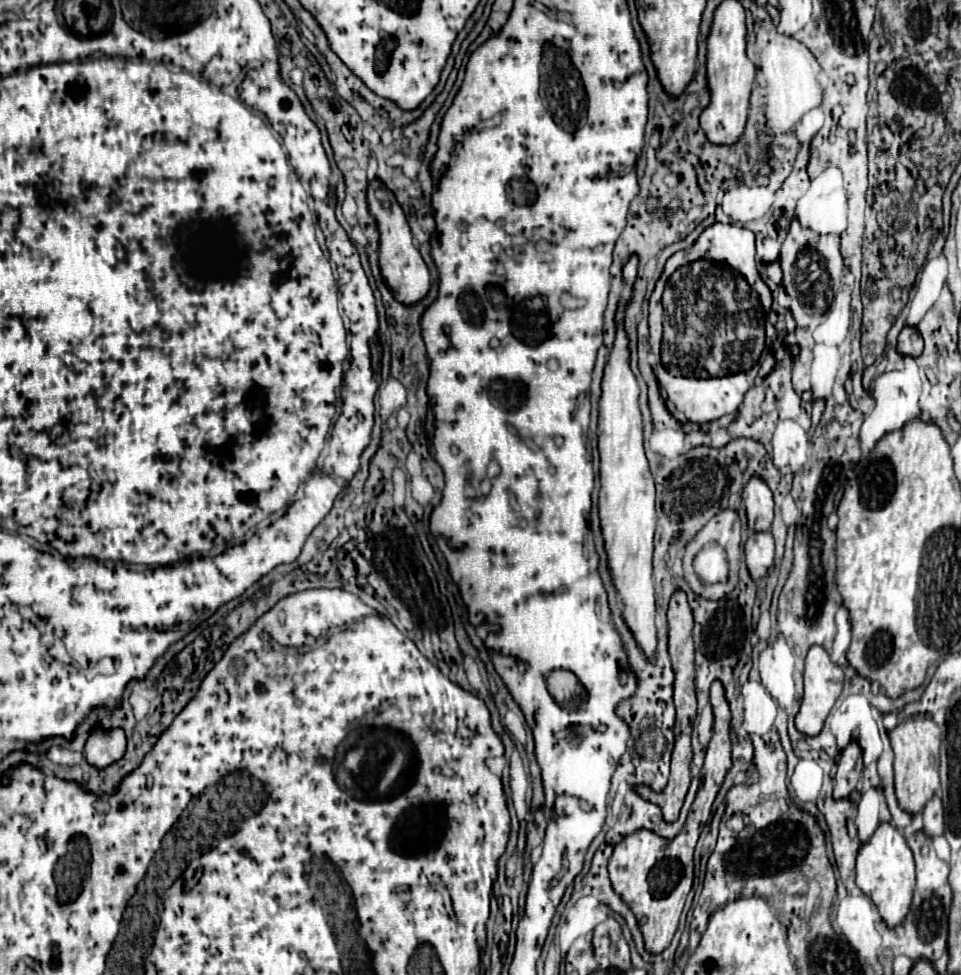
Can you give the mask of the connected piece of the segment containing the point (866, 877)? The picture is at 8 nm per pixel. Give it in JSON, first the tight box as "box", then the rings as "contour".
{"box":[856,823,916,929],"contour":[[[882,823],[876,829],[874,837],[860,847],[858,861],[856,861],[856,885],[874,901],[882,921],[890,929],[894,929],[896,925],[904,923],[910,911],[914,883],[916,883],[914,857],[910,847],[906,845],[904,835],[898,829],[894,829],[892,823]]]}

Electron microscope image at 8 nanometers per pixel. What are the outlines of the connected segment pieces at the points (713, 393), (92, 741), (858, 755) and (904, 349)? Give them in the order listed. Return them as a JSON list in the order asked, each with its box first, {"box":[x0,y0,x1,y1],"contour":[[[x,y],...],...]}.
[{"box":[660,369,755,425],"contour":[[[754,369],[746,373],[738,373],[738,375],[728,375],[728,377],[710,377],[710,379],[674,377],[674,381],[670,381],[670,377],[668,377],[668,379],[660,381],[660,385],[666,389],[668,399],[676,405],[678,411],[682,411],[686,415],[688,421],[698,423],[698,425],[706,425],[706,423],[720,419],[722,415],[734,413],[740,407],[744,393],[754,384],[755,373]]]},{"box":[84,727,126,769],"contour":[[[92,727],[90,735],[84,745],[84,755],[90,761],[90,765],[104,769],[106,765],[118,761],[122,753],[126,751],[126,737],[122,729],[102,729]]]},{"box":[834,741,862,799],"contour":[[[852,741],[842,753],[834,777],[834,799],[846,799],[858,787],[862,775],[862,749],[856,741]]]},{"box":[898,327,922,357],"contour":[[[904,327],[898,337],[898,353],[904,357],[918,357],[922,353],[922,337],[914,327]]]}]

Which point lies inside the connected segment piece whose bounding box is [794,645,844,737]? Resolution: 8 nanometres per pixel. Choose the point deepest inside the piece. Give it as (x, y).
(823, 680)

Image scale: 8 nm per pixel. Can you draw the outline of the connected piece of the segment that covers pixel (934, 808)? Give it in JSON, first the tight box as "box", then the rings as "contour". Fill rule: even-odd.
{"box":[922,795,944,837],"contour":[[[938,795],[924,807],[922,817],[924,817],[922,833],[926,837],[936,837],[944,833],[944,813],[942,813],[942,801]]]}

